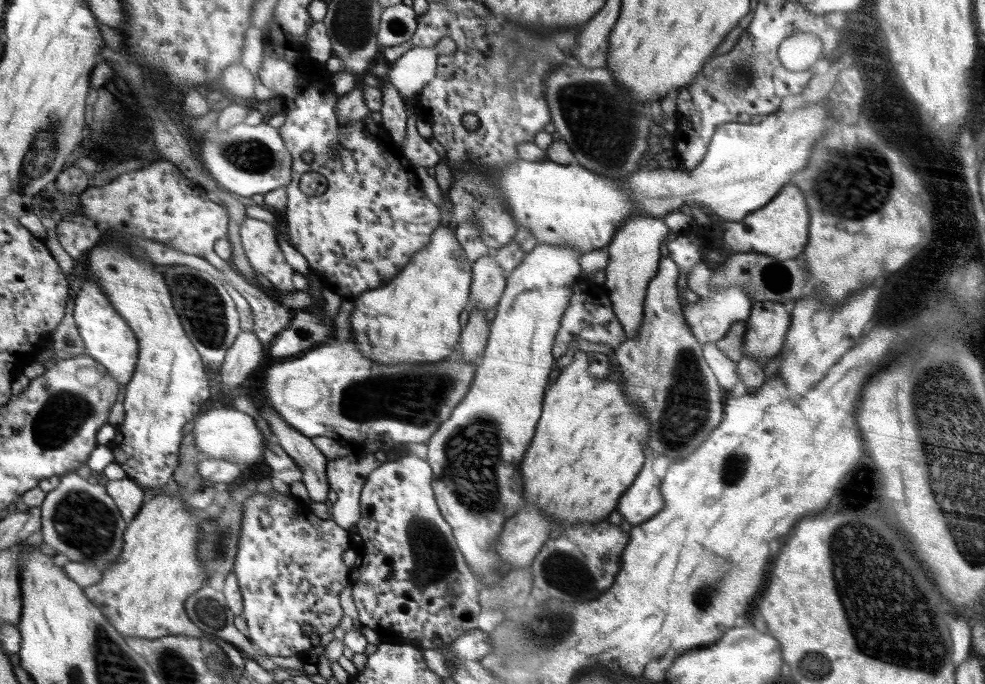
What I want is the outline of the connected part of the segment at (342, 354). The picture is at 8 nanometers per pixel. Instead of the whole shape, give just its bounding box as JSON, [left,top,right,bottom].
[254,338,478,530]

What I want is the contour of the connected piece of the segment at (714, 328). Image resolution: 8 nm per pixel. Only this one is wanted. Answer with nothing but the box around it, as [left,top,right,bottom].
[683,286,752,346]

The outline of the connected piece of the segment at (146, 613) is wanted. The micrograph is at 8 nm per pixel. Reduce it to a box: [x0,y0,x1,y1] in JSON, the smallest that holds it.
[90,493,214,641]

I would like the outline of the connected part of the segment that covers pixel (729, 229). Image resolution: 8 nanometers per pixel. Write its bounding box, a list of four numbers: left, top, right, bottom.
[721,185,810,260]

